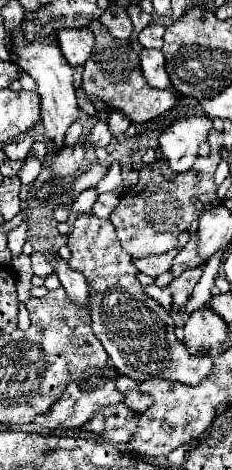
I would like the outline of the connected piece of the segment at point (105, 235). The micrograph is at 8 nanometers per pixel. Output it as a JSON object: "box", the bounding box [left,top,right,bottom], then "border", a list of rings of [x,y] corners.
{"box":[67,213,213,387],"border":[[[91,213],[81,215],[67,241],[71,247],[69,267],[83,273],[91,285],[93,333],[103,343],[117,371],[135,381],[159,377],[197,387],[211,373],[213,361],[207,351],[191,355],[175,337],[171,315],[143,293],[143,285],[135,279],[139,269],[131,263],[131,255],[123,251],[113,223]]]}

